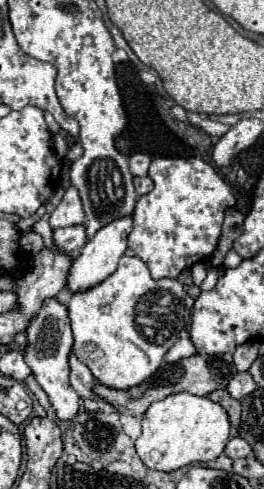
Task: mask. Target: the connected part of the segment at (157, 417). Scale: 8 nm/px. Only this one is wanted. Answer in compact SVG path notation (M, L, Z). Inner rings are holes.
M189 392L171 394L159 402L153 402L143 414L143 430L135 440L135 448L143 464L151 470L173 472L187 464L215 460L229 440L227 412L207 396L195 396Z

